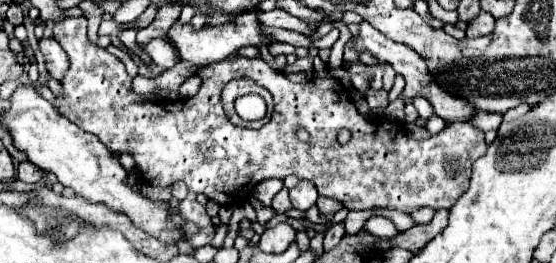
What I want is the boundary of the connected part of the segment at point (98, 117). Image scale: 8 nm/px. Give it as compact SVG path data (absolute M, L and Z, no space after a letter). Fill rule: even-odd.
M69 17L69 19L61 21L61 23L57 23L57 25L53 27L53 37L55 37L57 43L61 43L61 47L65 49L65 53L69 55L69 61L71 61L71 65L69 65L69 73L67 73L65 79L61 81L61 85L63 85L63 89L65 89L65 97L63 97L63 99L57 99L57 111L59 111L61 115L65 115L67 119L71 119L71 121L73 121L77 127L81 127L83 131L89 131L89 133L93 133L95 137L99 137L99 141L101 141L101 143L103 143L113 155L129 153L129 155L135 159L135 163L137 163L137 171L141 173L141 177L143 177L149 185L153 185L153 187L167 187L167 185L175 183L177 179L187 179L189 193L193 193L193 195L195 195L195 193L205 193L211 201L221 203L221 205L225 205L225 203L233 203L233 201L235 201L235 203L243 203L243 201L247 201L247 199L251 197L251 191L255 189L255 185L257 185L259 181L263 181L263 179L271 179L271 177L283 179L283 177L287 177L287 175L297 175L299 179L313 181L315 187L317 187L317 191L319 191L319 195L333 197L333 199L341 201L347 209L389 207L389 209L399 209L399 211L403 211L403 213L411 213L413 209L419 209L419 207L425 207L425 205L427 205L427 207L433 207L433 209L451 209L451 207L455 205L455 201L459 199L459 195L463 195L463 191L467 191L467 187L469 187L471 163L477 161L479 157L483 157L485 151L487 151L487 145L485 145L485 139L483 139L483 131L475 129L475 127L469 125L469 123L449 123L441 133L437 133L437 135L433 135L433 137L429 137L429 139L425 139L425 141L407 139L407 135L405 135L405 131L403 131L403 129L405 129L403 123L393 123L393 125L391 125L387 119L383 119L383 123L371 123L371 121L363 119L363 117L359 115L355 103L351 101L349 93L343 89L343 85L341 85L337 79L329 79L329 77L327 77L327 79L319 79L319 77L317 77L313 83L311 83L311 81L307 81L307 83L293 83L293 81L289 81L283 73L271 69L269 63L267 63L265 59L229 57L229 59L223 59L223 61L217 61L217 63L205 65L205 67L201 67L201 69L195 73L195 75L201 77L201 87L199 87L199 93L193 95L191 99L185 99L185 101L173 101L173 103L153 103L152 101L143 102L141 101L141 95L137 95L137 93L131 91L131 77L127 75L125 65L123 65L115 55L111 55L111 53L107 53L105 49L101 49L101 47L89 43L89 39L87 39L87 19L85 19L85 17ZM235 77L253 77L254 81L259 83L262 87L265 87L265 89L273 95L273 100L275 102L273 117L271 117L271 121L269 121L267 125L263 125L261 129L237 127L237 125L233 125L233 123L223 115L223 107L221 107L221 89L223 89L223 85L225 85L227 81L231 81L231 79L235 79ZM299 125L305 127L305 129L309 131L309 135L311 135L309 141L305 141L305 143L301 143L301 141L295 139L295 129L297 129ZM339 129L349 129L349 131L353 133L353 137L351 137L349 143L345 143L345 145L339 145L339 143L337 143L337 133L339 133Z

